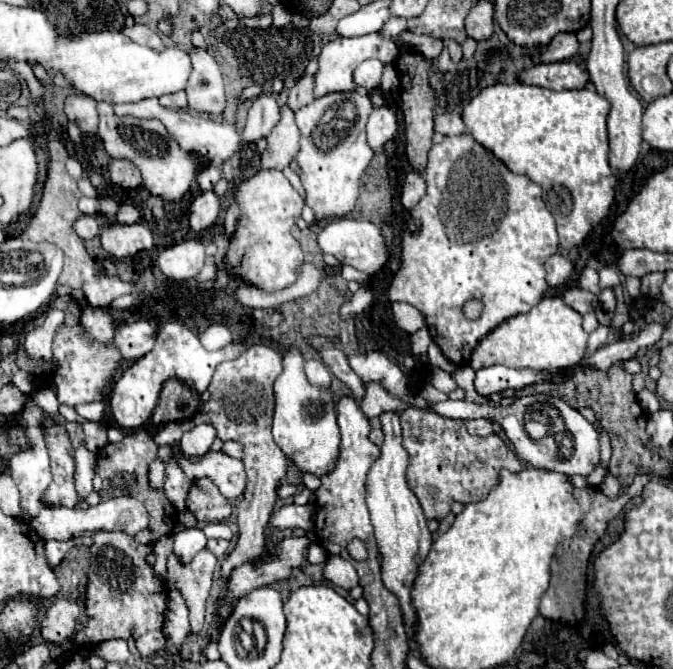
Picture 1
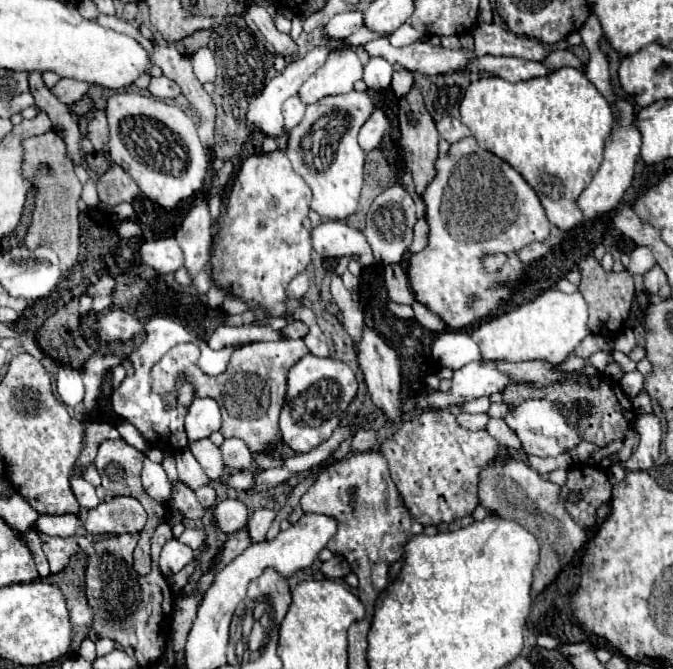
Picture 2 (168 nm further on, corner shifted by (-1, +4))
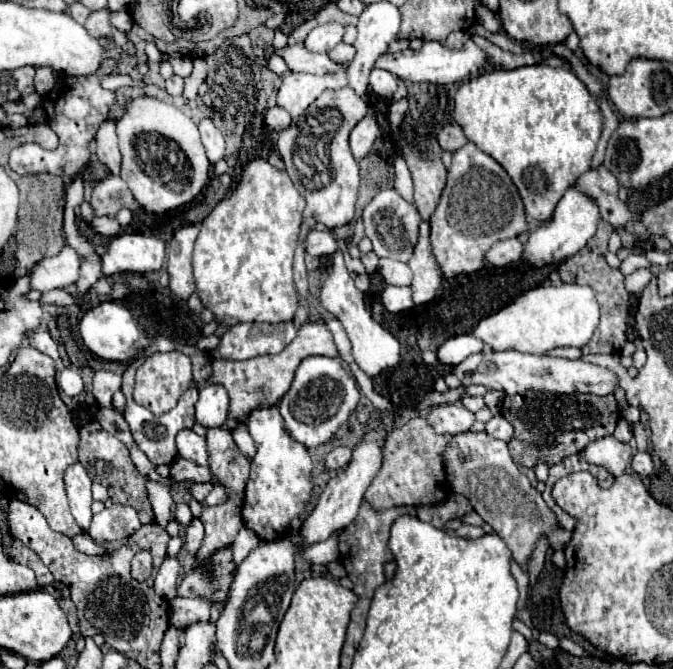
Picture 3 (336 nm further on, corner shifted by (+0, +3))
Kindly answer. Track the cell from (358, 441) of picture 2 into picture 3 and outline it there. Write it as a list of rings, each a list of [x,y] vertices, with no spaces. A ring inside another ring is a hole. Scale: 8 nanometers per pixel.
[[[347,446],[333,448],[325,458],[325,468],[327,470],[339,470],[349,462],[349,458],[351,458],[351,448],[347,448]]]

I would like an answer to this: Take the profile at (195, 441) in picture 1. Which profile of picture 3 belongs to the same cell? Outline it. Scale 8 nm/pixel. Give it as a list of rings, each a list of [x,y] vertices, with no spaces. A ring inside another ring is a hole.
[[[209,384],[199,390],[199,400],[195,404],[195,420],[205,428],[223,426],[229,412],[229,396],[225,386]]]

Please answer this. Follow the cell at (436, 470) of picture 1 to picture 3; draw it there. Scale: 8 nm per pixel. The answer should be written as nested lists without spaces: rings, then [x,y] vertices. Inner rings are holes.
[[[421,416],[395,428],[385,444],[383,466],[363,496],[365,502],[375,510],[387,510],[393,506],[425,506],[445,500],[449,486],[443,474],[441,454],[449,438],[449,434],[437,434]]]

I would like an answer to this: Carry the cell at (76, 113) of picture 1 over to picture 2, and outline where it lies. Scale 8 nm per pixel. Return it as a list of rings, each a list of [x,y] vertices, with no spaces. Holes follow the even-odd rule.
[[[94,109],[90,115],[90,121],[86,125],[86,137],[92,141],[96,151],[108,151],[108,125],[106,115],[102,109]]]

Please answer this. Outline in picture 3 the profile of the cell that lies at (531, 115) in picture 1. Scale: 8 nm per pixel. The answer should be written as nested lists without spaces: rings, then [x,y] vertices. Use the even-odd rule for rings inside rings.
[[[543,64],[521,66],[515,70],[491,70],[461,84],[455,94],[455,122],[463,128],[465,136],[485,154],[495,158],[503,170],[511,176],[521,200],[525,214],[547,222],[553,214],[555,204],[561,200],[575,180],[589,170],[595,146],[601,138],[603,116],[597,100],[587,92],[585,84],[565,68],[551,68]]]

